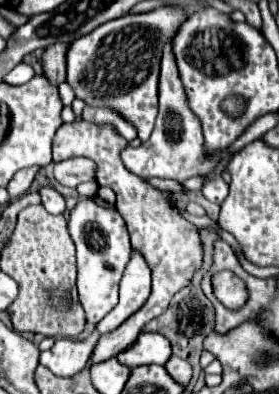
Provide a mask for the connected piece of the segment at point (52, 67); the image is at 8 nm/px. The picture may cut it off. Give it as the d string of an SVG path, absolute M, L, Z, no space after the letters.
M59 42L59 44L47 46L41 56L43 74L55 86L59 86L65 80L65 50L67 50L67 44Z

